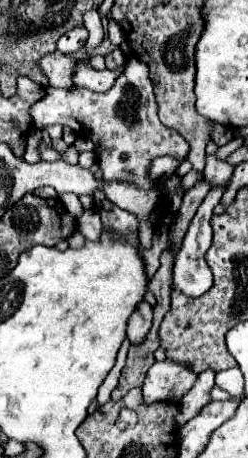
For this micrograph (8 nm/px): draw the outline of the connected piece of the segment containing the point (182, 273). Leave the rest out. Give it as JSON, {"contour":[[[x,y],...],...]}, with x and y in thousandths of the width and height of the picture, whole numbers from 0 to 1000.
{"contour":[[[867,404],[867,408],[843,413],[835,430],[819,434],[810,452],[794,456],[794,469],[778,474],[778,483],[754,500],[746,535],[730,539],[730,561],[714,561],[714,579],[698,583],[698,627],[738,635],[762,648],[802,648],[802,644],[835,640],[843,627],[859,622],[859,596],[851,596],[843,579],[827,574],[827,548],[851,535],[851,491],[843,491],[843,483],[859,474],[859,452],[891,443],[891,430],[899,430],[907,417],[915,417],[915,404]]]}

